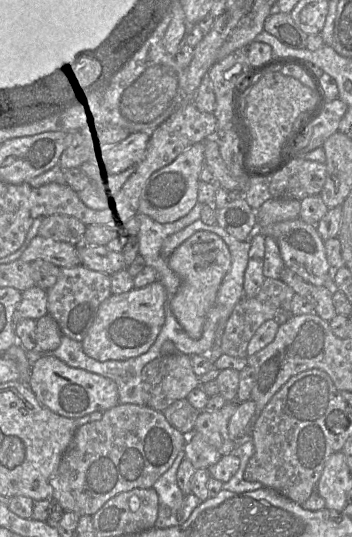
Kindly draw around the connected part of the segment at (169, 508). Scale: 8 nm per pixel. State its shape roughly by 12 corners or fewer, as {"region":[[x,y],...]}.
{"region":[[184,450],[154,483],[159,506],[182,516],[185,496],[176,475],[185,459]]}

